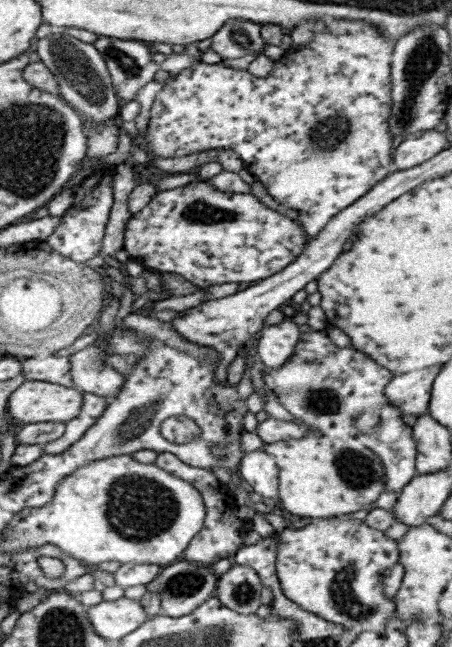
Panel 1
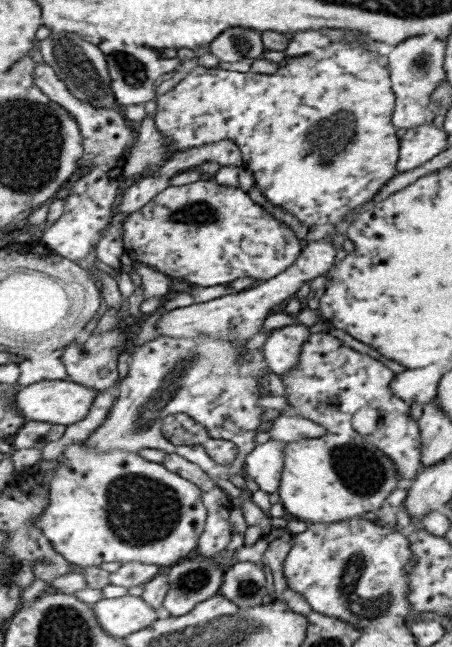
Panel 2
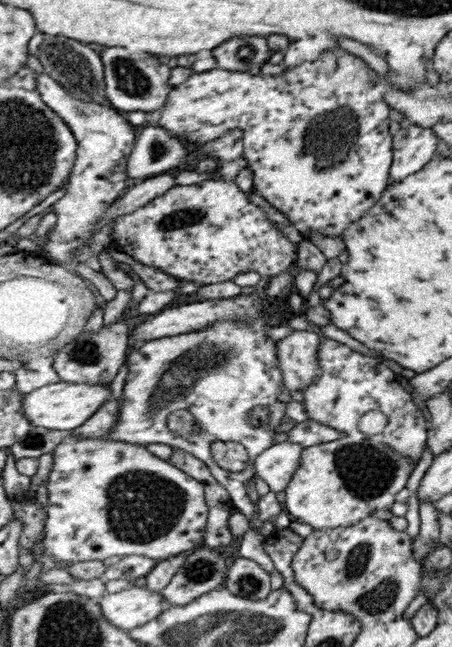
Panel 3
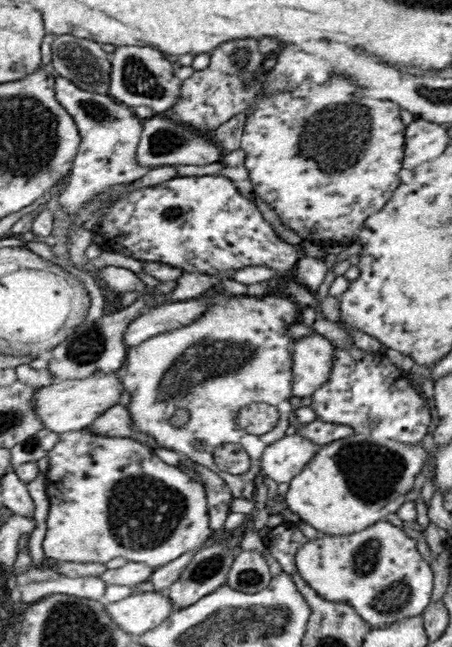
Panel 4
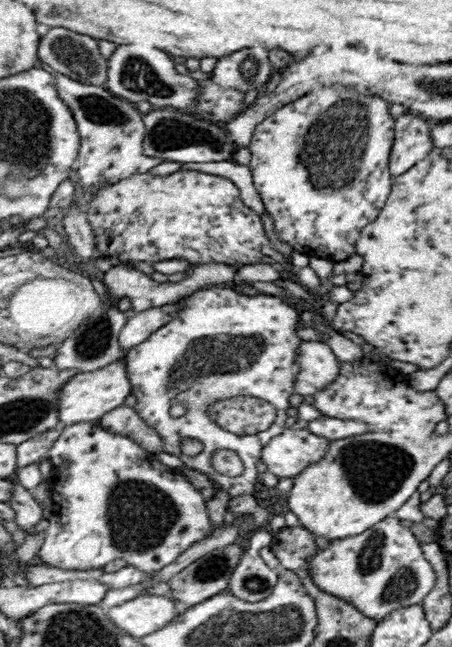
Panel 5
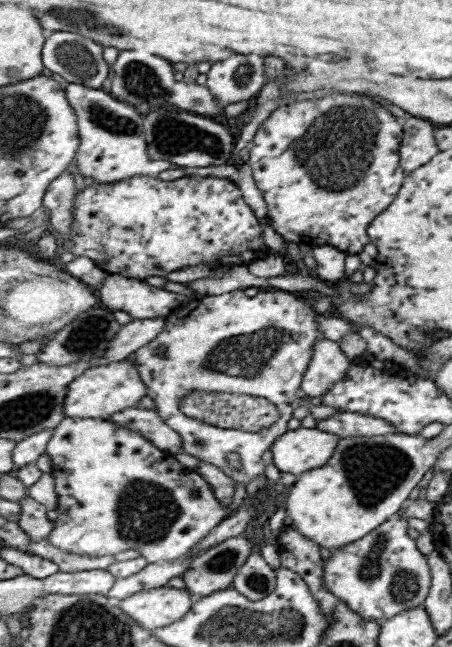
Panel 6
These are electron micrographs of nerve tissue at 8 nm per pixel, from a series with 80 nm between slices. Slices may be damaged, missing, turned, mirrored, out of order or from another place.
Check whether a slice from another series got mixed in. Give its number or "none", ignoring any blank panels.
none

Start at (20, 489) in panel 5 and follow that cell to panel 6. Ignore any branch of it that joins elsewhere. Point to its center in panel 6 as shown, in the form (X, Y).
(35, 521)

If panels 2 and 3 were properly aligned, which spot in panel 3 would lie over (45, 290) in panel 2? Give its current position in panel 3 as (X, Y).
(43, 297)

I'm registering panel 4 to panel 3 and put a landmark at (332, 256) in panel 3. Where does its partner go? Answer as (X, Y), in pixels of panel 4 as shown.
(339, 252)

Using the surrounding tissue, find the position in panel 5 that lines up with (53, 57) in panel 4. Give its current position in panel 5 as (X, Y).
(44, 50)

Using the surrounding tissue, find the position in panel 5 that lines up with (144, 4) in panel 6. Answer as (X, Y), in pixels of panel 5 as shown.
(144, 1)

